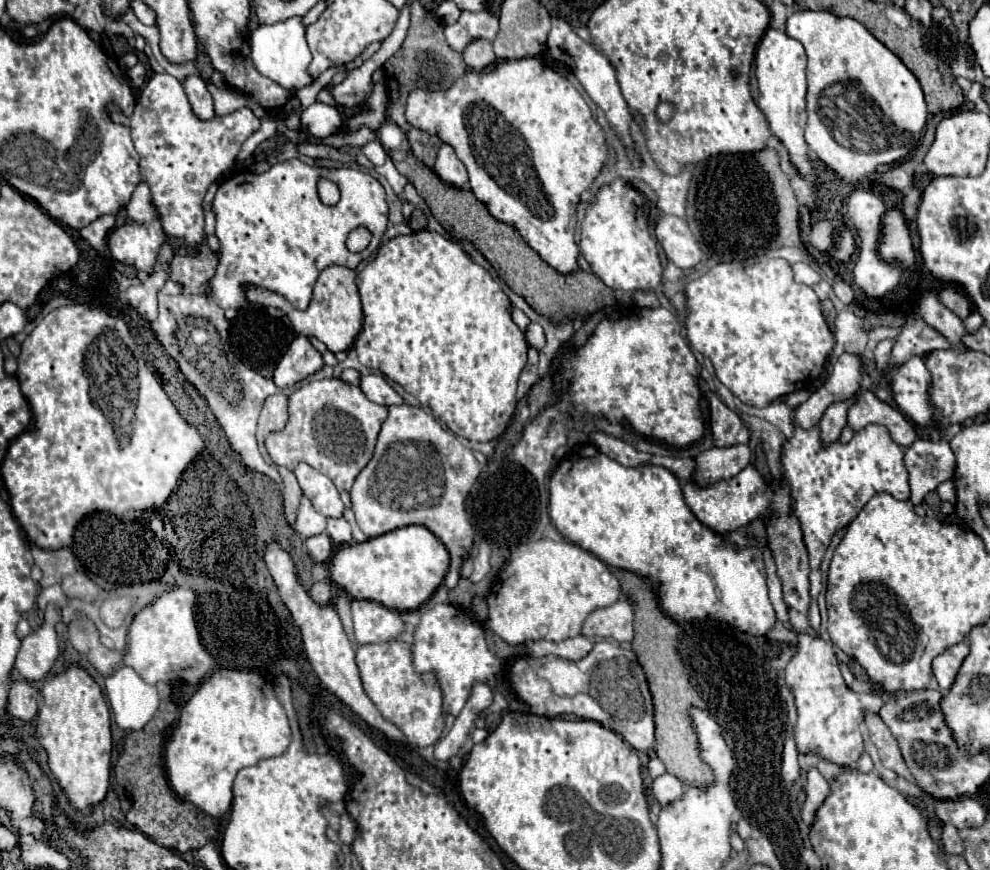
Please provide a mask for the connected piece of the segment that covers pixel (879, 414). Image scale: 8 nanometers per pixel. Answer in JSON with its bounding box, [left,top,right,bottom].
[847,391,917,447]

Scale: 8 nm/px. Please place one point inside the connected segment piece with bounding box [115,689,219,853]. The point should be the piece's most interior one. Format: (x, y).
(172, 822)

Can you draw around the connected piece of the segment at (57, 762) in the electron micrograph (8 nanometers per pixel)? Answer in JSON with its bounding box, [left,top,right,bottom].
[37,663,112,813]

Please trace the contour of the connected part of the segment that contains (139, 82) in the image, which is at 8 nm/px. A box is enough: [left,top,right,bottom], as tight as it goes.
[127,63,145,89]

